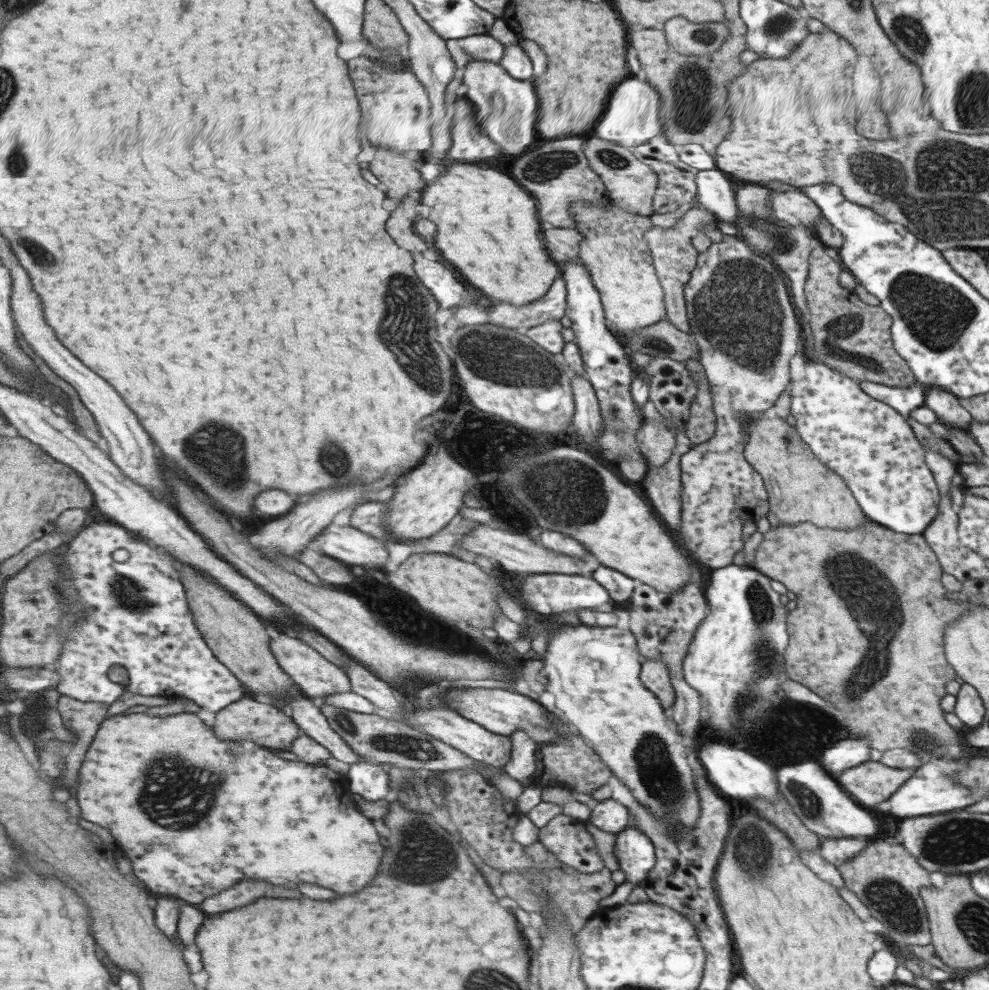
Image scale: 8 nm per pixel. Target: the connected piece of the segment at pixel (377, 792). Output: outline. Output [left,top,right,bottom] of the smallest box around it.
[346,762,389,800]

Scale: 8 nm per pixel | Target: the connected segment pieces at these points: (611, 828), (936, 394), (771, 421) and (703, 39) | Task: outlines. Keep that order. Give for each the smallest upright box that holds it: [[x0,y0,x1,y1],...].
[[590,798,628,835],[922,388,972,430],[743,414,866,528],[661,17,730,55]]

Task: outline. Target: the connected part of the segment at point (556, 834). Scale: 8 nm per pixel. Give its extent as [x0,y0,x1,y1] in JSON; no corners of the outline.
[538,813,604,873]

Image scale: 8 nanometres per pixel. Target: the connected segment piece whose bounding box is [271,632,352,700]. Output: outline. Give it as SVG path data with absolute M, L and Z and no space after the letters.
M281 632L276 639L271 640L271 648L273 648L275 657L282 665L283 670L291 676L299 690L307 697L316 700L317 698L323 698L323 696L333 696L341 692L352 691L352 682L347 672L339 668L339 665L327 660L322 653L315 650L311 645L304 643L298 637L292 637Z

